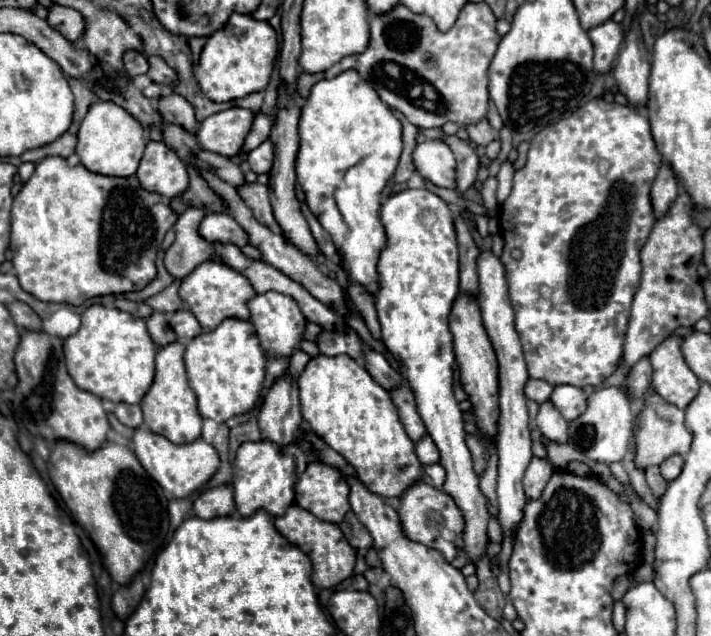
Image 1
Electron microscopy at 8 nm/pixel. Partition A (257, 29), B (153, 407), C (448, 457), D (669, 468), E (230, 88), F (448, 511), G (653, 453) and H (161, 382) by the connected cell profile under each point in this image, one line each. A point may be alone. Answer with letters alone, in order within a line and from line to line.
A E
B H
C
D
F
G

